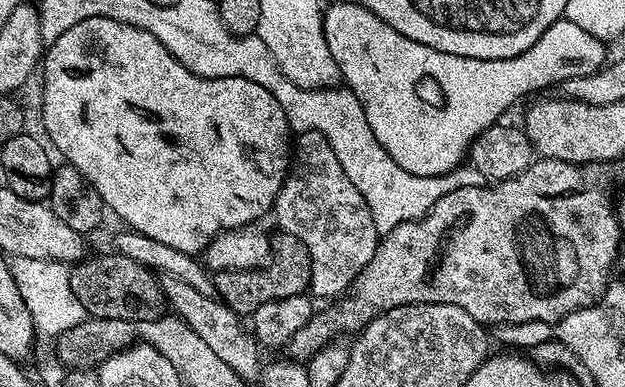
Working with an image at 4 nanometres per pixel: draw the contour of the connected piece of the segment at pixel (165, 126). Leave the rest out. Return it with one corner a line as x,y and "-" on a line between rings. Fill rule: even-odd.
102,17
83,19
83,23
75,23
71,31
63,31
59,39
49,41
43,53
43,73
44,69
45,78
41,81
41,121
45,124
44,136
48,144
54,150
57,148
65,156
64,160
89,180
91,187
99,191
106,210
112,216
114,213
122,217
132,232
142,233
148,239
158,240
178,251
201,255
215,235
260,222
261,216
272,210
287,176
287,162
291,157
291,130
287,115
283,115
283,107
279,107
279,99
275,99
267,87
259,87
259,83
251,83
251,79
242,77
207,79
195,75
187,71
187,67
183,67
183,63
179,63
179,59
175,59
175,55
171,55
171,51
159,43
159,39
155,39
155,35
134,25

